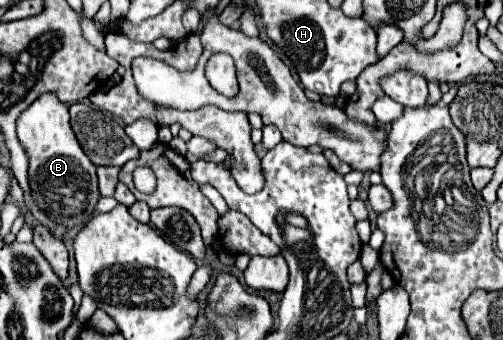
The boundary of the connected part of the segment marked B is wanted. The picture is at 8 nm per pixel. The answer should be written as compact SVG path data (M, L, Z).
M53 94L37 98L17 120L17 138L29 156L29 188L37 208L65 228L83 226L101 198L93 162L81 150L69 124L69 106Z

